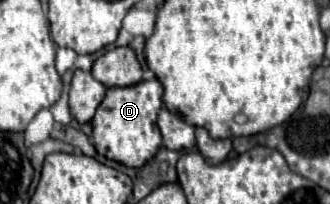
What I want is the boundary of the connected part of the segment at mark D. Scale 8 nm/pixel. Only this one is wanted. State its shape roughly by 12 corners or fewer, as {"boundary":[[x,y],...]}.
{"boundary":[[157,78],[109,88],[95,150],[141,168],[161,146]]}

